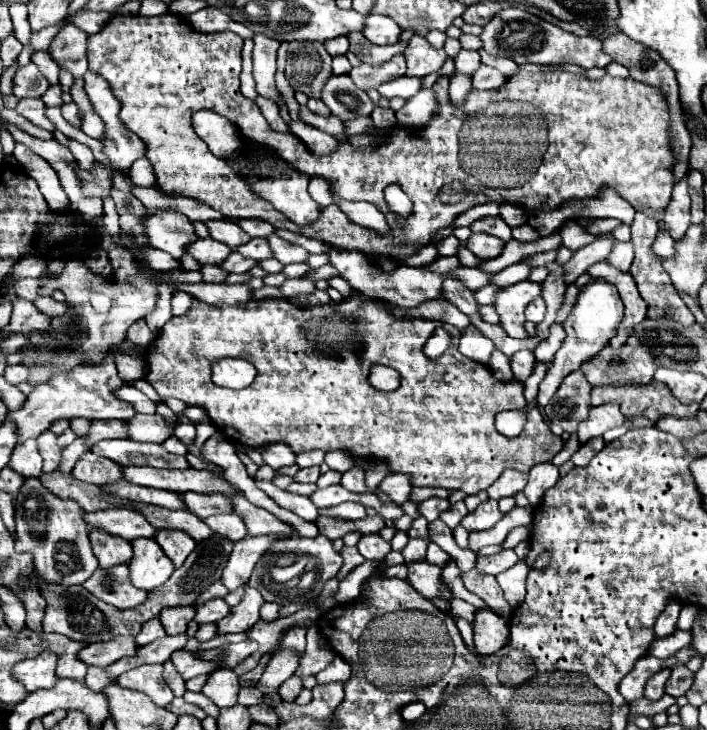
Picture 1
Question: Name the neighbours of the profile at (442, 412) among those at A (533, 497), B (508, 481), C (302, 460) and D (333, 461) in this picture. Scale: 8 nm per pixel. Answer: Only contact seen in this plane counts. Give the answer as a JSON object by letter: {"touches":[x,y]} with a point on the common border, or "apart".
{"A":{"touches":[539,464]},"B":{"touches":[503,472]},"C":{"touches":[311,450]},"D":{"touches":[340,451]}}

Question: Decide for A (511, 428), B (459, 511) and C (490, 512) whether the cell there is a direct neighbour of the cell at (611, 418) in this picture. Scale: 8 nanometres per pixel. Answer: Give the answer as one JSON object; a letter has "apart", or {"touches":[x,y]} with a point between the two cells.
{"A":"apart","B":"apart","C":"apart"}

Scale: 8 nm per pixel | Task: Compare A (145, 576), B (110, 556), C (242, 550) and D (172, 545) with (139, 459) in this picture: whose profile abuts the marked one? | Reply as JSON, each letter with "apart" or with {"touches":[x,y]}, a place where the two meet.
{"A":"apart","B":"apart","C":"apart","D":"apart"}

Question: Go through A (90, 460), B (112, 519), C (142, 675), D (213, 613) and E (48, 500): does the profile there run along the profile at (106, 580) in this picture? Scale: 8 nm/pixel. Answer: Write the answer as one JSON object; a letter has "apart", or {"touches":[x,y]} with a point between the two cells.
{"A":"apart","B":"apart","C":"apart","D":"apart","E":{"touches":[89,576]}}

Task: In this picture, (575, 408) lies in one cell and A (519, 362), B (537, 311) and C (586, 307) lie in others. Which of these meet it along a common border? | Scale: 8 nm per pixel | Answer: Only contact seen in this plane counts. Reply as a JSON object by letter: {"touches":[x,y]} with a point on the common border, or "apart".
{"A":"apart","B":"apart","C":{"touches":[558,387]}}

